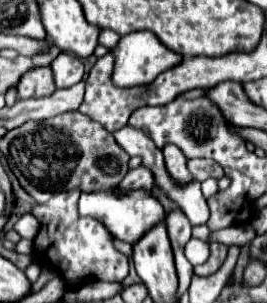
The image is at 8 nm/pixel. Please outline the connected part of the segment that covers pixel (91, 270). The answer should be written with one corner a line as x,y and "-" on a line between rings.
69,190
57,194
47,204
35,204
31,208
31,212
41,220
41,230
35,238
35,256
41,264
57,266
67,284
81,284
83,278
87,280
91,276
121,282
129,272
129,258
113,248
109,232
101,222
77,214
79,194
79,190

